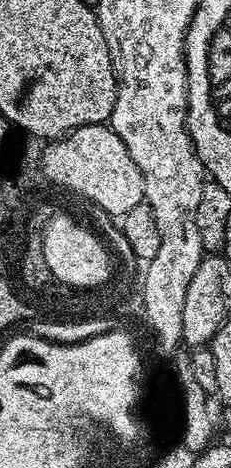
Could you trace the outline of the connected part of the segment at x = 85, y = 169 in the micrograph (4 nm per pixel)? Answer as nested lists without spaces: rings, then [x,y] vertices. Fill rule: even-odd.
[[[92,124],[89,126],[78,126],[72,130],[46,143],[47,146],[41,152],[41,158],[47,164],[47,173],[52,178],[58,179],[58,183],[66,183],[66,187],[71,189],[71,194],[80,194],[83,198],[88,198],[91,202],[96,202],[107,214],[121,216],[129,212],[129,208],[140,205],[144,201],[143,197],[143,177],[141,168],[133,162],[133,156],[129,156],[129,148],[121,144],[121,136],[113,132],[110,125]]]

